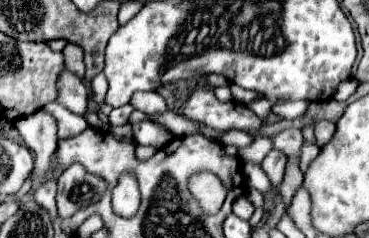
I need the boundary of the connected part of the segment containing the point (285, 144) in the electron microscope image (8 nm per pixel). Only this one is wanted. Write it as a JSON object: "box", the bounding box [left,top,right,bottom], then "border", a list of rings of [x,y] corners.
{"box":[272,128,304,158],"border":[[[296,128],[284,130],[278,136],[274,136],[272,142],[274,142],[274,148],[282,150],[288,158],[300,158],[300,148],[302,148],[302,142],[304,142],[300,130],[296,130]]]}

